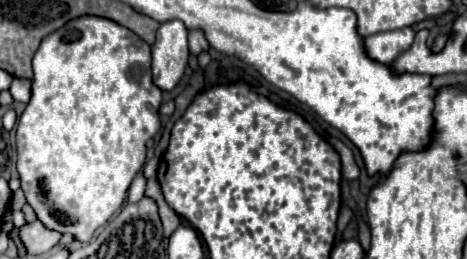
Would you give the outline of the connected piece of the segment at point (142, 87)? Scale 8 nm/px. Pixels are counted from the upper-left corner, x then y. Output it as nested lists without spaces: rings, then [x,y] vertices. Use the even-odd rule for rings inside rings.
[[[80,16],[76,20],[70,20],[68,24],[64,24],[64,28],[58,28],[56,32],[48,34],[40,48],[34,54],[32,60],[34,66],[34,78],[32,78],[32,96],[30,102],[26,106],[26,110],[22,112],[22,116],[18,118],[18,126],[16,126],[16,146],[18,146],[18,174],[20,174],[20,182],[22,182],[22,190],[26,194],[28,204],[34,208],[38,220],[52,230],[58,230],[62,234],[72,234],[74,238],[86,242],[90,240],[90,236],[94,234],[94,230],[102,224],[108,222],[108,218],[120,210],[124,198],[126,198],[126,190],[130,186],[130,182],[134,180],[134,176],[144,168],[146,162],[146,142],[160,130],[160,104],[162,104],[162,92],[154,86],[152,82],[152,74],[150,74],[150,46],[136,36],[132,30],[116,24],[114,20],[102,18],[102,16]]]

